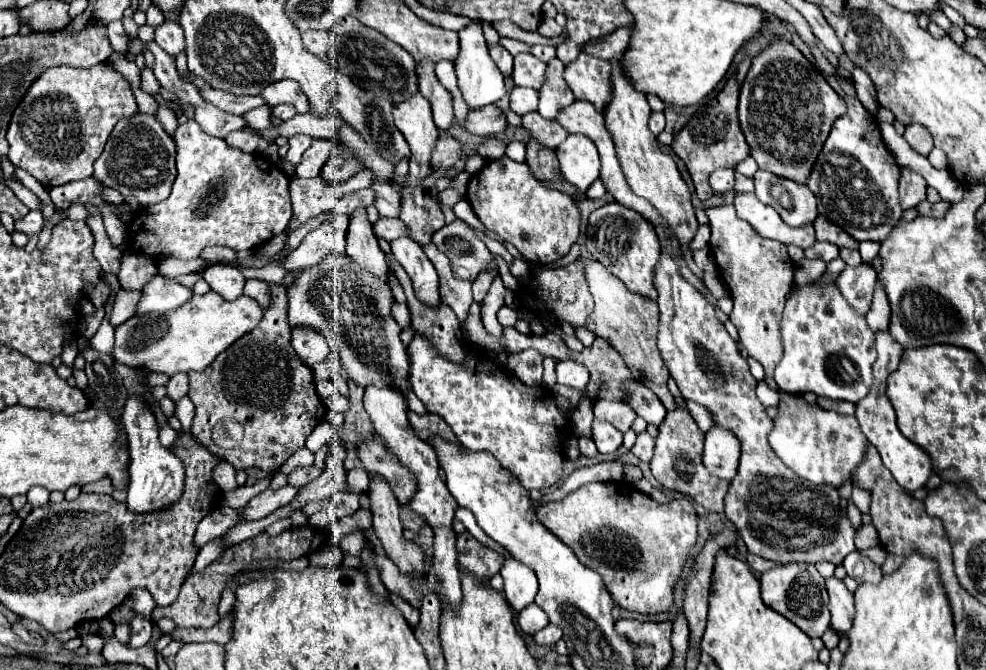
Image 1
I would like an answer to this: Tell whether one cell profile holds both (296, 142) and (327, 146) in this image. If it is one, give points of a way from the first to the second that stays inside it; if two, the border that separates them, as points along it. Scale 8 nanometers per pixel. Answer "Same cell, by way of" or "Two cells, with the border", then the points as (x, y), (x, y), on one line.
Two cells, with the border (293, 167), (295, 165), (300, 164), (304, 152), (310, 147), (310, 144), (312, 143), (313, 139)

